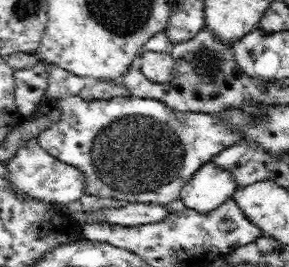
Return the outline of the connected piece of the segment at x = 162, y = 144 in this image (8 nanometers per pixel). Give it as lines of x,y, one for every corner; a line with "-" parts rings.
45,95
36,109
38,114
35,110
35,117
51,116
51,125
38,133
38,144
49,155
64,164
77,167
83,173
85,194
125,200
127,203
153,202
165,205
175,201
202,164
212,161
212,157
238,141
238,135
220,116
177,111
162,101
131,95
108,100
89,100
78,95
54,99

